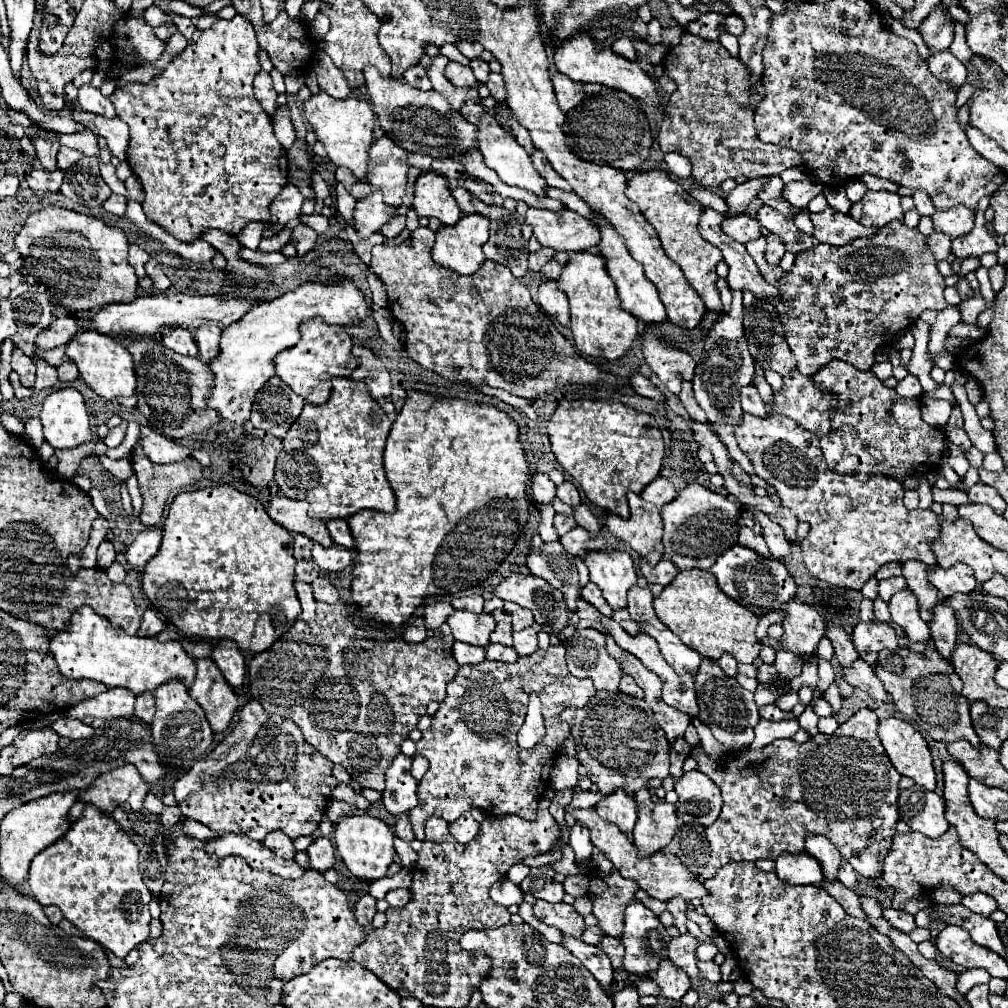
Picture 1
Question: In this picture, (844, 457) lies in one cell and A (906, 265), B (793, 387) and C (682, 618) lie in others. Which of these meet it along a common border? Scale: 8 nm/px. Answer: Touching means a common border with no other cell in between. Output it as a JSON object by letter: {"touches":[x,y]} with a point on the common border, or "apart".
{"A":{"touches":[845,362]},"B":{"touches":[831,407]},"C":"apart"}

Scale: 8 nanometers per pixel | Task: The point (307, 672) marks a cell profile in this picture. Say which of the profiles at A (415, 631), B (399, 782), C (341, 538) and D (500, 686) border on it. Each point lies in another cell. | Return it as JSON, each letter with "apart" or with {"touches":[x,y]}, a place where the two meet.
{"A":{"touches":[412,642]},"B":{"touches":[385,771]},"C":"apart","D":{"touches":[448,682]}}

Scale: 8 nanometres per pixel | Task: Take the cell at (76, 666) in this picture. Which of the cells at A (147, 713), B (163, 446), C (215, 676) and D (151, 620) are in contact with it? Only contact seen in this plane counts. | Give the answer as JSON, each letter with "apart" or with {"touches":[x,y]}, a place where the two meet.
{"A":{"touches":[143,692]},"B":"apart","C":{"touches":[194,674]},"D":{"touches":[146,636]}}

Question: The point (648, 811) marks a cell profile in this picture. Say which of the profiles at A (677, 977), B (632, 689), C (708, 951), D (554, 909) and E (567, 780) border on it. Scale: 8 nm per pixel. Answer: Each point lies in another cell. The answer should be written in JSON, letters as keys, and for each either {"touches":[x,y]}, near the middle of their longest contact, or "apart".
{"A":"apart","B":"apart","C":"apart","D":"apart","E":"apart"}

